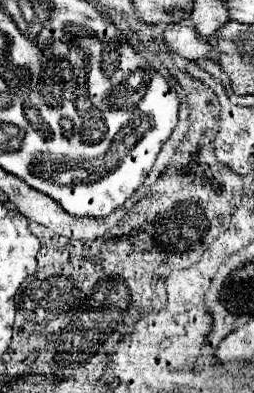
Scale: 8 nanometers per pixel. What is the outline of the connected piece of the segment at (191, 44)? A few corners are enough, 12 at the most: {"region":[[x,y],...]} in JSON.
{"region":[[169,26],[163,40],[187,60],[211,58],[209,42],[189,26]]}

